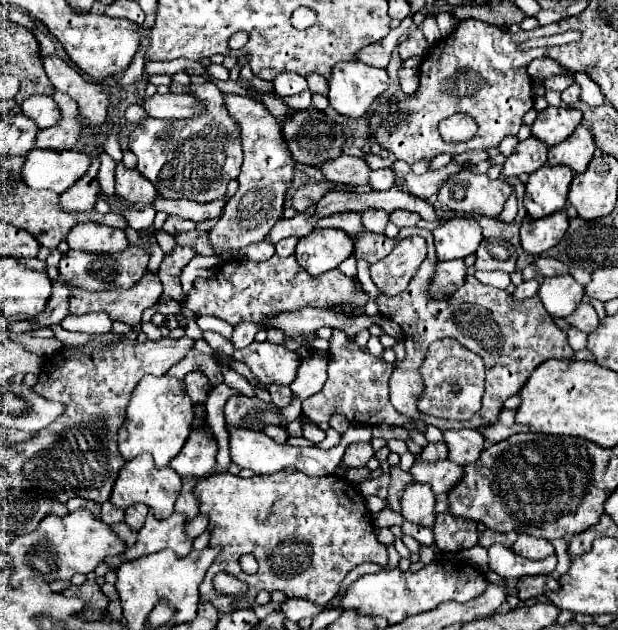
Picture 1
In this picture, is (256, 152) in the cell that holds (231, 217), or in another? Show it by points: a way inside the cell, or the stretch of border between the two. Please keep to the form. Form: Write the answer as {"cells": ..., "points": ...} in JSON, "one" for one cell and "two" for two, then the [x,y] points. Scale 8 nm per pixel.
{"cells":"one","points":[[236,201]]}

